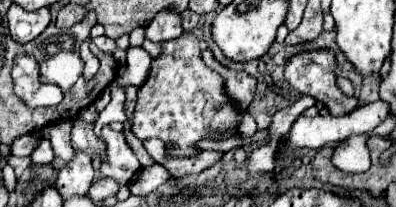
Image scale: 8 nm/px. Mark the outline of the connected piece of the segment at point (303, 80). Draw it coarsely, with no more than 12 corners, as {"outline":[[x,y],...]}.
{"outline":[[330,49],[300,51],[286,61],[292,89],[346,115],[358,101],[336,85]]}

